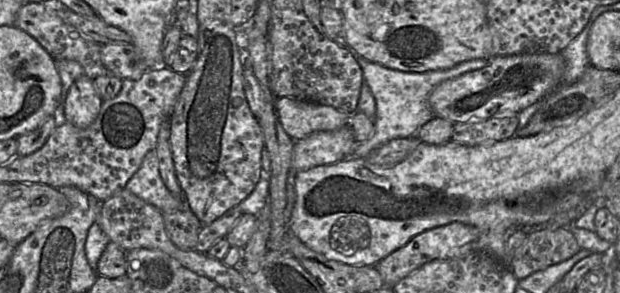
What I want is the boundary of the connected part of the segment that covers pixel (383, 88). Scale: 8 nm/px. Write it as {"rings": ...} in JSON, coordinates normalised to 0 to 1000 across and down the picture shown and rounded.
{"rings":[[[573,188],[584,242],[587,280],[598,304],[606,345],[603,406],[605,457],[595,478],[576,495],[571,536],[592,536],[602,512],[629,478],[669,468],[673,447],[695,403],[705,399],[692,358],[692,328],[711,280],[785,225],[792,198],[761,201],[744,212],[729,232],[687,246],[650,246],[629,235],[610,215]]]}

